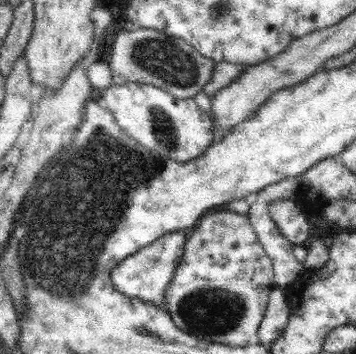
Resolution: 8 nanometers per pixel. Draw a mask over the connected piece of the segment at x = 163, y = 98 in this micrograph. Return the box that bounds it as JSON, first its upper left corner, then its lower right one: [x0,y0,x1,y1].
[100,82,214,162]

